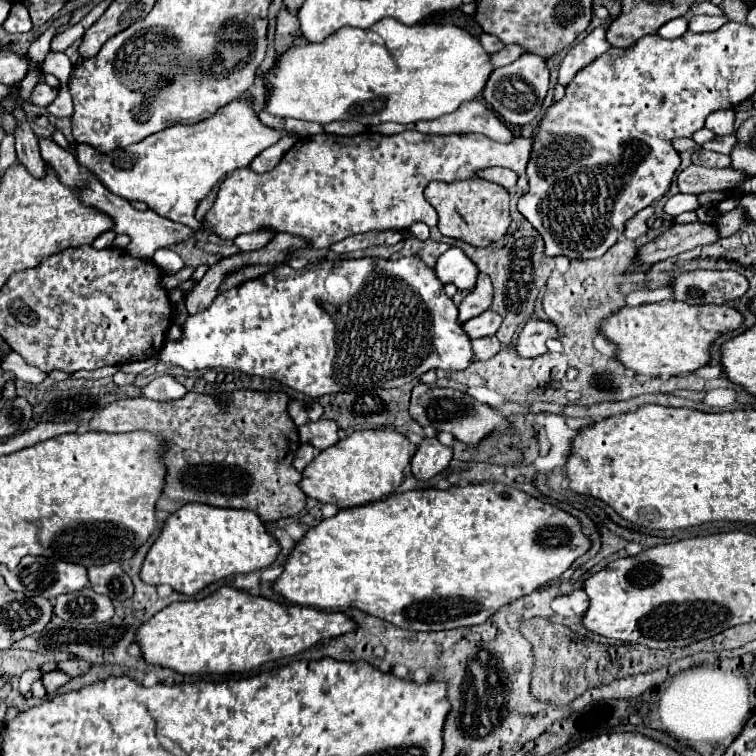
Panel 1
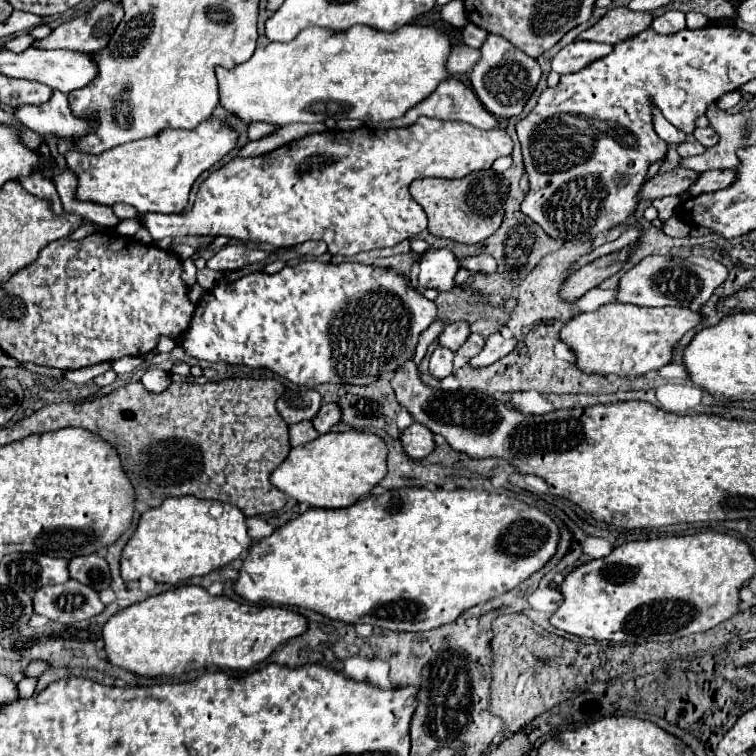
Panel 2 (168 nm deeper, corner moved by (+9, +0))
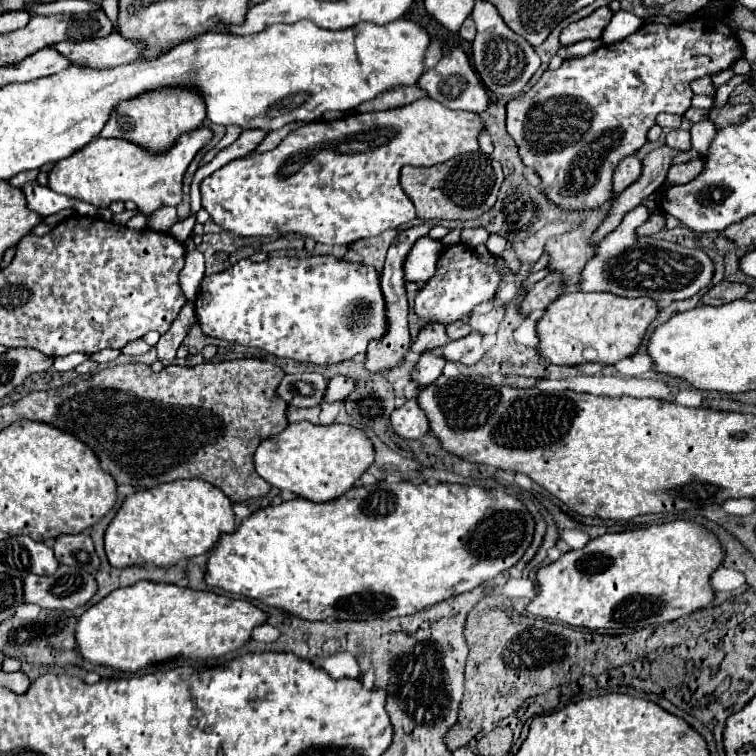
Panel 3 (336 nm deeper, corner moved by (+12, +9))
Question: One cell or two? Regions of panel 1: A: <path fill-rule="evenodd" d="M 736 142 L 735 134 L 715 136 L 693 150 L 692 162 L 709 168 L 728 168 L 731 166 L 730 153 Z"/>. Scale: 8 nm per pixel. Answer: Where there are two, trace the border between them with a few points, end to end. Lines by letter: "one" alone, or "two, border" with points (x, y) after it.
A: two, border (701, 146), (715, 152), (729, 156)

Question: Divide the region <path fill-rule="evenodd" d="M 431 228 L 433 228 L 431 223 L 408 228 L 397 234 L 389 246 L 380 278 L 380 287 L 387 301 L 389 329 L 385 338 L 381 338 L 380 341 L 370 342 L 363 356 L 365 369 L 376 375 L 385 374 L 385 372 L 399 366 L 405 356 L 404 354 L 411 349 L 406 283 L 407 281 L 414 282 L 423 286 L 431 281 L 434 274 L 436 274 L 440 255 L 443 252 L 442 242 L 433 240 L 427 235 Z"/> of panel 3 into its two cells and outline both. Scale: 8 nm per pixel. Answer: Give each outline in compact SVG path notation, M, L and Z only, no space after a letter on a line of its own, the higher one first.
M424 223L422 225L413 226L397 234L389 246L388 253L386 255L386 261L383 267L380 278L380 287L387 301L387 315L389 321L389 329L385 338L381 338L380 341L370 342L367 351L364 353L365 369L370 372L379 375L385 374L385 372L396 368L400 365L404 354L411 349L411 335L408 325L408 298L406 290L406 278L404 272L404 262L408 258L408 253L412 251L412 245L417 240L426 236L428 231L433 228L433 224Z
M428 235L423 236L412 245L412 251L404 262L405 278L408 282L414 282L420 286L431 281L436 269L440 255L443 252L442 242L433 240Z

